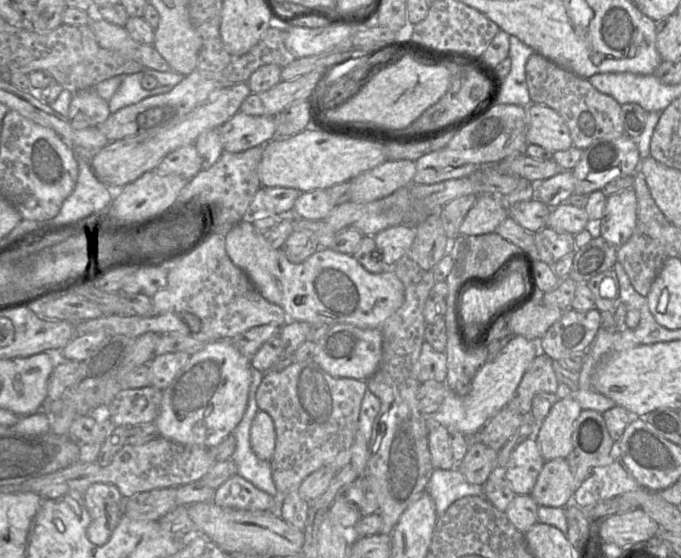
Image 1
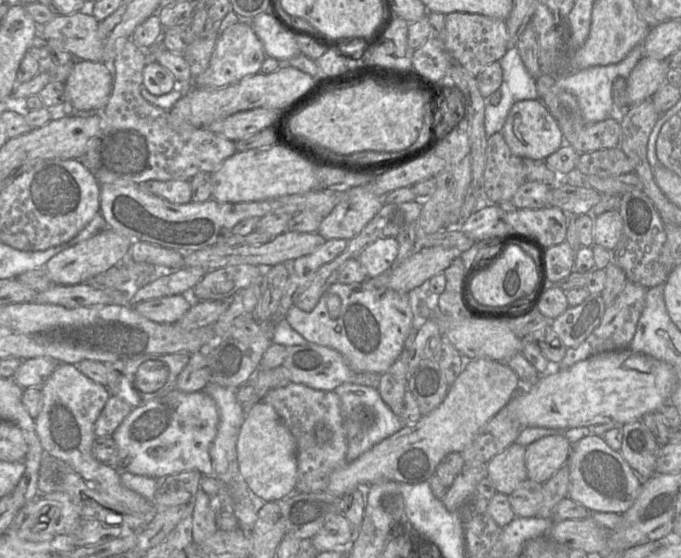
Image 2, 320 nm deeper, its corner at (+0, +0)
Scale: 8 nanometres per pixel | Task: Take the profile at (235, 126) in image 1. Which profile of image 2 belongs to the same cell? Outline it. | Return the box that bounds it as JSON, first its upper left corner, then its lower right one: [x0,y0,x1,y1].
[79,38,237,185]

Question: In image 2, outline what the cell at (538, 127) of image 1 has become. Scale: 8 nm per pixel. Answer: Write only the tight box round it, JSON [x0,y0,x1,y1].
[501,99,563,161]

